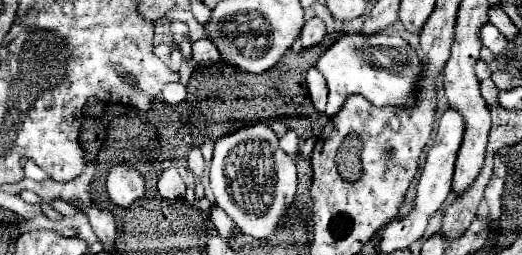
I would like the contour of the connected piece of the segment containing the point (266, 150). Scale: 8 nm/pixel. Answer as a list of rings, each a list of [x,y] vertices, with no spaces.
[[[267,124],[245,126],[243,130],[235,130],[235,134],[227,134],[217,138],[213,160],[211,160],[211,190],[215,194],[215,204],[235,222],[239,232],[253,238],[269,238],[281,224],[281,218],[289,210],[295,192],[297,192],[297,168],[295,162],[281,150],[277,136]]]

